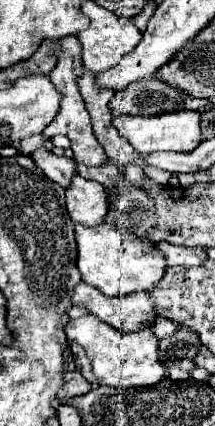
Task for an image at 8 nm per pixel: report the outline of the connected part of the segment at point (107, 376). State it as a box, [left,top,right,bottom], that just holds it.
[65,314,169,388]

